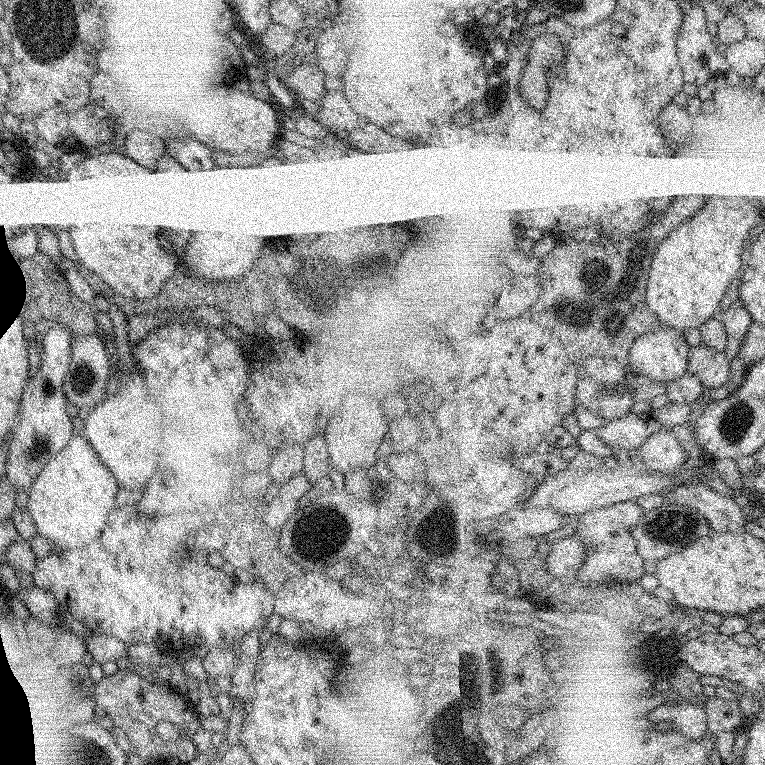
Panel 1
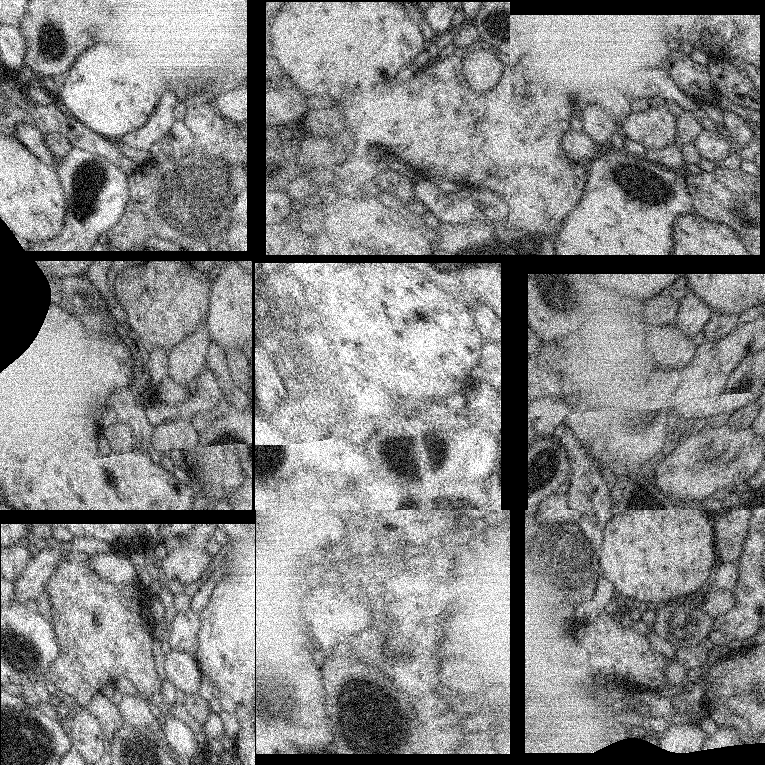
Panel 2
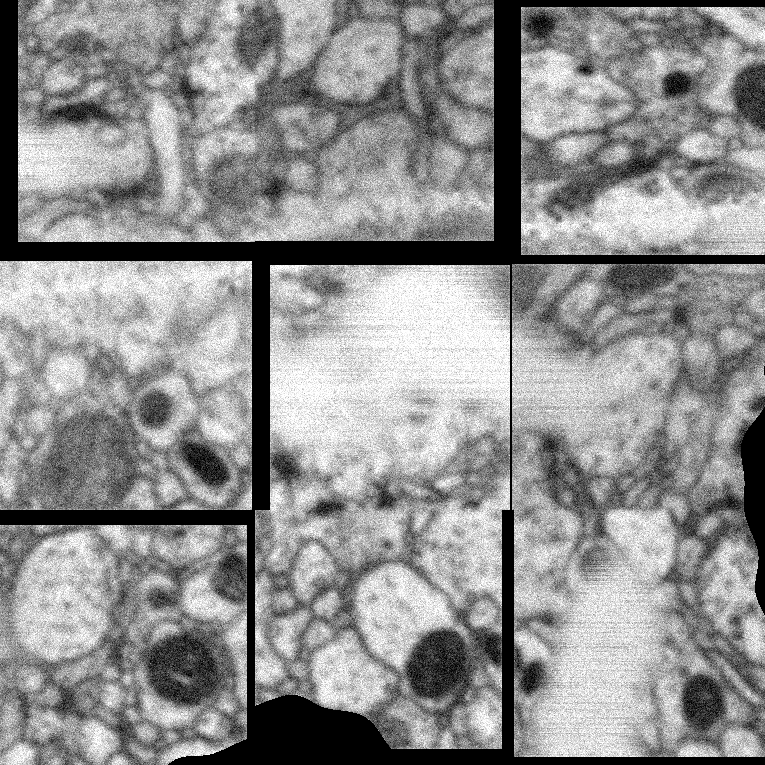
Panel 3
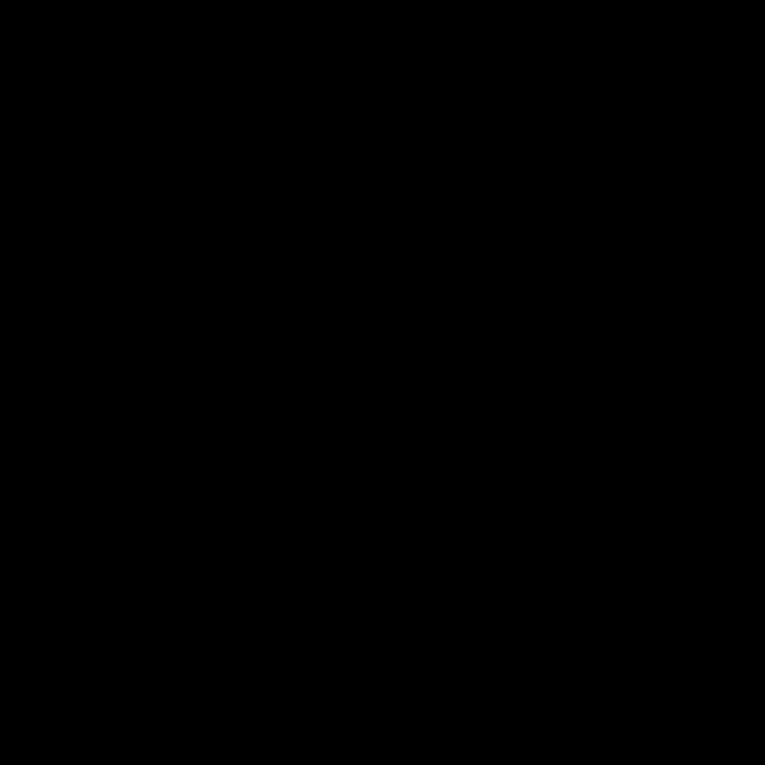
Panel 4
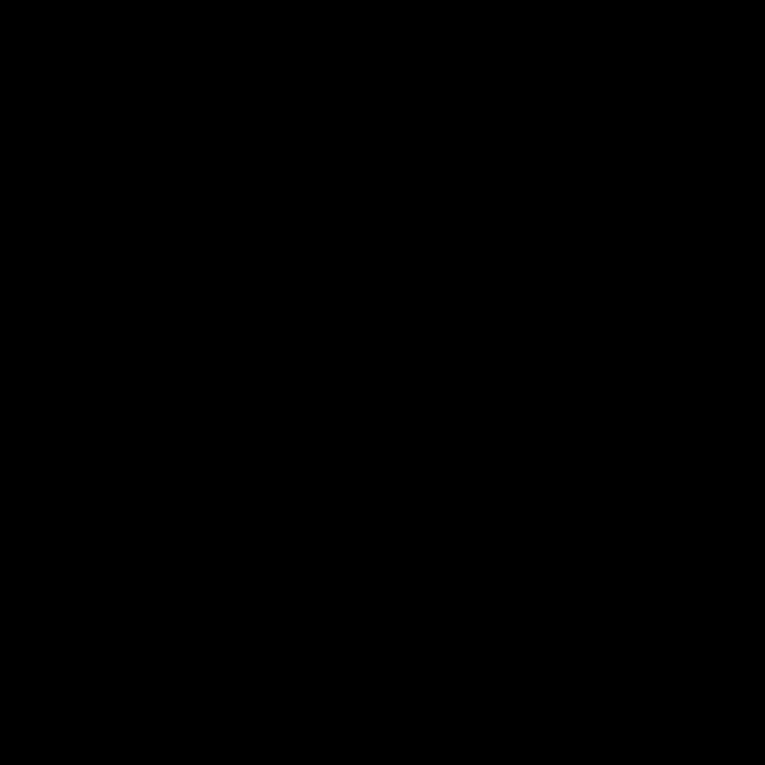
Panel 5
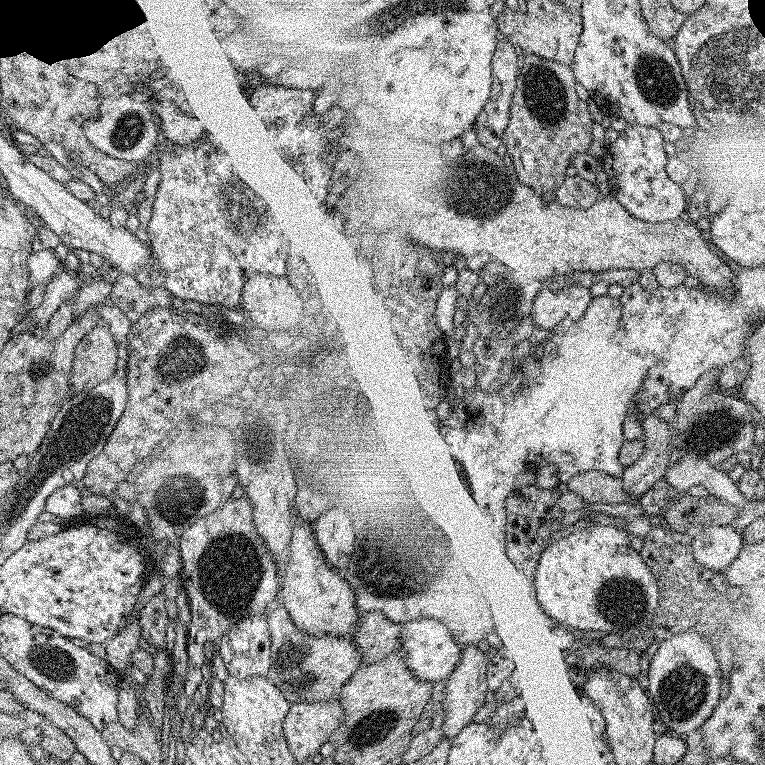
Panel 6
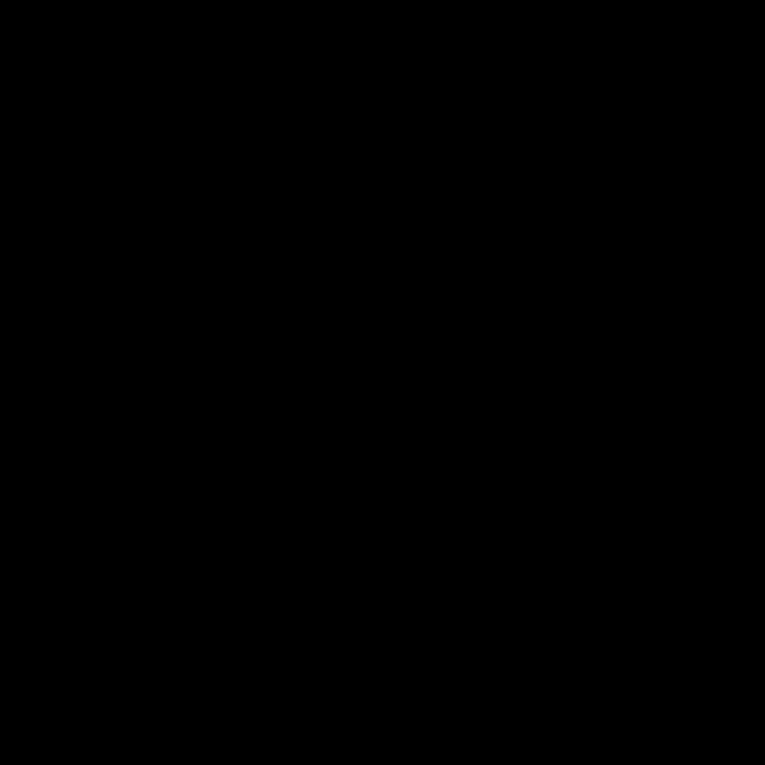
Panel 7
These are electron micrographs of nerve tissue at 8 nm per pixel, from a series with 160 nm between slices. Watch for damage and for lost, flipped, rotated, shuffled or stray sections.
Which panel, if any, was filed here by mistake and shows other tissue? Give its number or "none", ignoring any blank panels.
6

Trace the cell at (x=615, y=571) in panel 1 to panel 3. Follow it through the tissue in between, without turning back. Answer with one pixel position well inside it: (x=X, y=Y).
(x=182, y=540)

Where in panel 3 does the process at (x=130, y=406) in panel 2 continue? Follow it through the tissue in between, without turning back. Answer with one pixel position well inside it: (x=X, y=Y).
(x=302, y=126)

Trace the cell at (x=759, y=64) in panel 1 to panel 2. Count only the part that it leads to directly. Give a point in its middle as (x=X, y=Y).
(x=651, y=82)

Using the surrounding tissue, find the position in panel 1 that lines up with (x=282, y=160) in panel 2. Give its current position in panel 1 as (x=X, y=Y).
(x=394, y=255)

